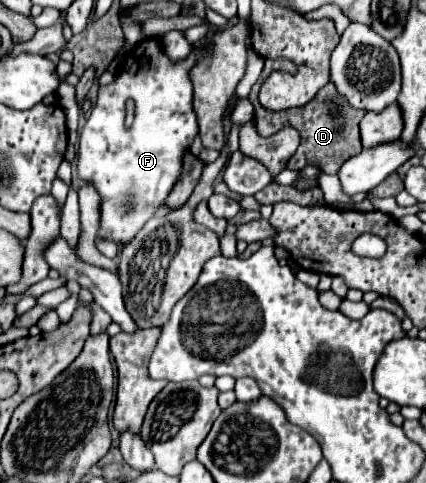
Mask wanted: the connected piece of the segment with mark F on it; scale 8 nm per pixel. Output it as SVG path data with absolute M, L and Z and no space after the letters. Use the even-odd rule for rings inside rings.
M146 38L134 46L130 56L124 60L122 72L108 86L98 88L96 104L92 114L86 120L80 132L78 144L78 176L92 184L100 194L100 228L98 238L112 240L120 246L126 246L136 238L140 228L154 216L154 212L164 206L168 192L178 184L182 176L182 162L186 150L192 146L198 134L198 122L192 108L192 80L190 70L212 52L212 40L206 40L202 46L194 46L188 58L172 62L162 50L158 38ZM132 98L136 102L136 116L130 128L124 124L124 104Z

